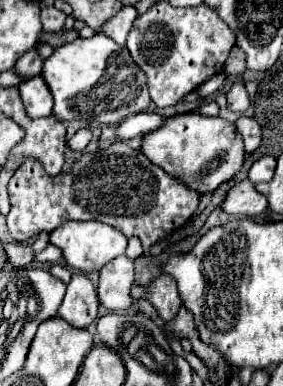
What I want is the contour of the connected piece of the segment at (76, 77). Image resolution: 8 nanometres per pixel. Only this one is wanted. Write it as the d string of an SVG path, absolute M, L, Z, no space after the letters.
M101 32L91 38L77 38L71 44L57 48L53 56L43 62L41 74L55 100L53 114L63 122L75 120L91 126L117 124L127 116L145 112L151 104L143 70L131 60L125 46L119 46Z

